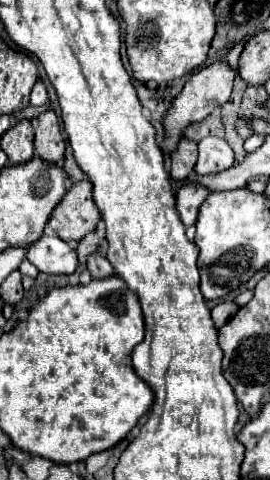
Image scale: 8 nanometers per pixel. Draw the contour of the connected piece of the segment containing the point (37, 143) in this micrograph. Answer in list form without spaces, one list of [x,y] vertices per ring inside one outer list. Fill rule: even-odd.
[[[54,109],[32,119],[34,125],[34,151],[48,163],[60,163],[64,159],[66,141],[60,133],[60,123]]]

